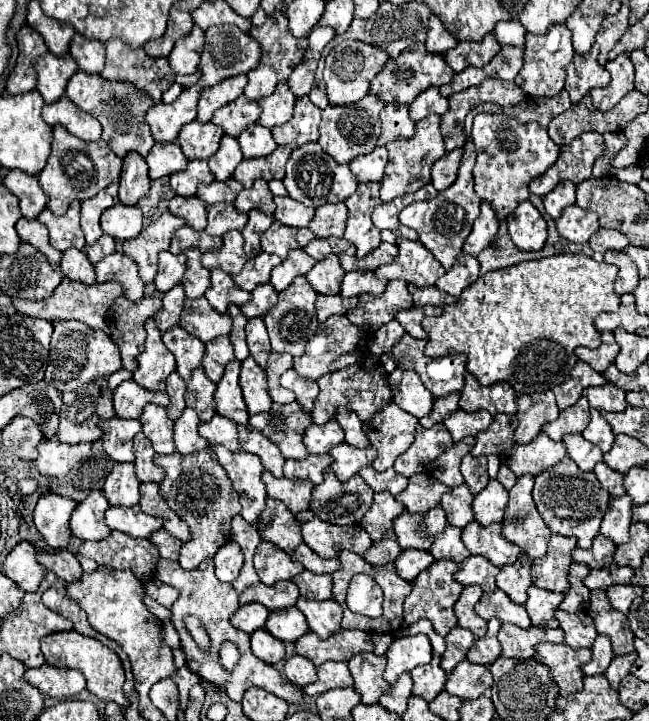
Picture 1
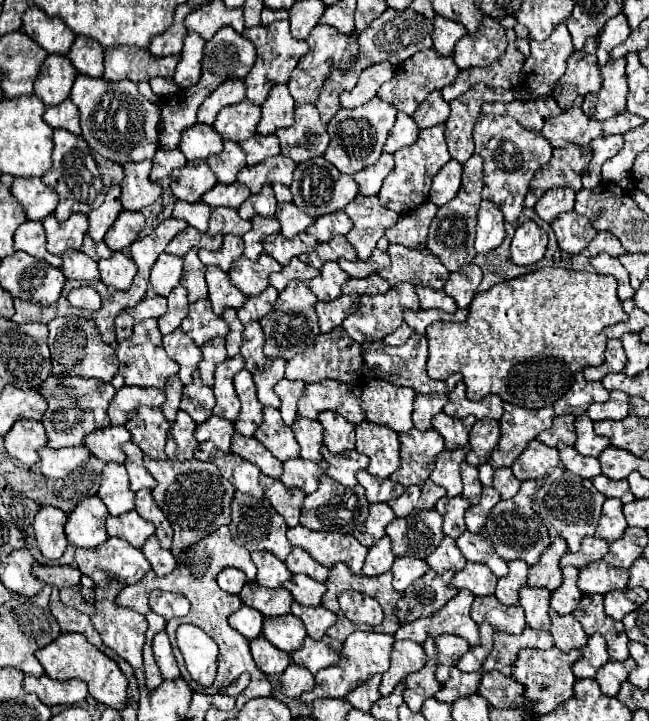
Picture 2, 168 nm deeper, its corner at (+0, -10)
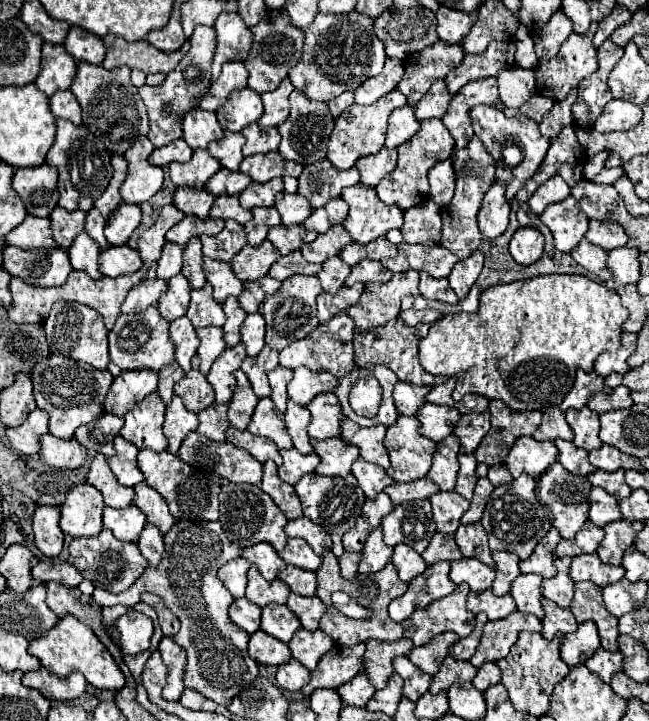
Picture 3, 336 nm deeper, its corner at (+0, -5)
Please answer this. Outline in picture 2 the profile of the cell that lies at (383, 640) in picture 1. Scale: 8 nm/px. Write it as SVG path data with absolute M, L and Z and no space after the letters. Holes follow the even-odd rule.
M356 630L348 636L342 648L342 662L338 666L330 666L316 674L316 684L310 692L302 694L302 702L314 702L318 698L346 698L352 688L362 684L362 680L370 678L372 674L382 674L390 668L390 652L392 652L394 638L390 634L378 634L378 632L362 632Z

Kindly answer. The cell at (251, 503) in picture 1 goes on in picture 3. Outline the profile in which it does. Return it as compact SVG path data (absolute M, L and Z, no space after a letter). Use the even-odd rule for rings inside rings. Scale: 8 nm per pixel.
M188 433L178 449L178 457L194 467L210 467L222 479L234 483L260 483L262 463L248 451L232 445L230 441L218 443L204 435Z

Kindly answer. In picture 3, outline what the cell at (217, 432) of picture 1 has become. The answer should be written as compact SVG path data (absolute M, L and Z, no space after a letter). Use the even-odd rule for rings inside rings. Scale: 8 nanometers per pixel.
M212 403L210 407L202 409L198 413L198 433L214 439L214 441L226 441L226 429L228 429L228 417L226 417L228 405Z

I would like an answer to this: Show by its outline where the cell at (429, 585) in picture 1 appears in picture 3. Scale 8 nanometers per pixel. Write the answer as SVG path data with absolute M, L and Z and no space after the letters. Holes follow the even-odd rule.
M438 561L434 565L428 565L428 569L422 575L418 575L408 583L408 591L402 597L394 599L394 603L390 603L388 607L390 617L400 623L416 609L422 609L432 601L450 595L450 591L454 591L456 585L450 581L448 573L450 573L448 561Z

